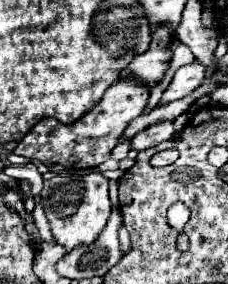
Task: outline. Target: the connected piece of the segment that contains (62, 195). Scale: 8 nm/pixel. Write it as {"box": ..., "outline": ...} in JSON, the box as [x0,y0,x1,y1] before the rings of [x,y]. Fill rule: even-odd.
{"box":[40,172,112,252],"outline":[[[88,172],[70,180],[62,180],[62,176],[52,176],[50,180],[46,178],[40,196],[42,196],[40,204],[46,212],[54,238],[68,252],[76,246],[92,244],[104,230],[112,210],[108,198],[108,180],[100,172]]]}

